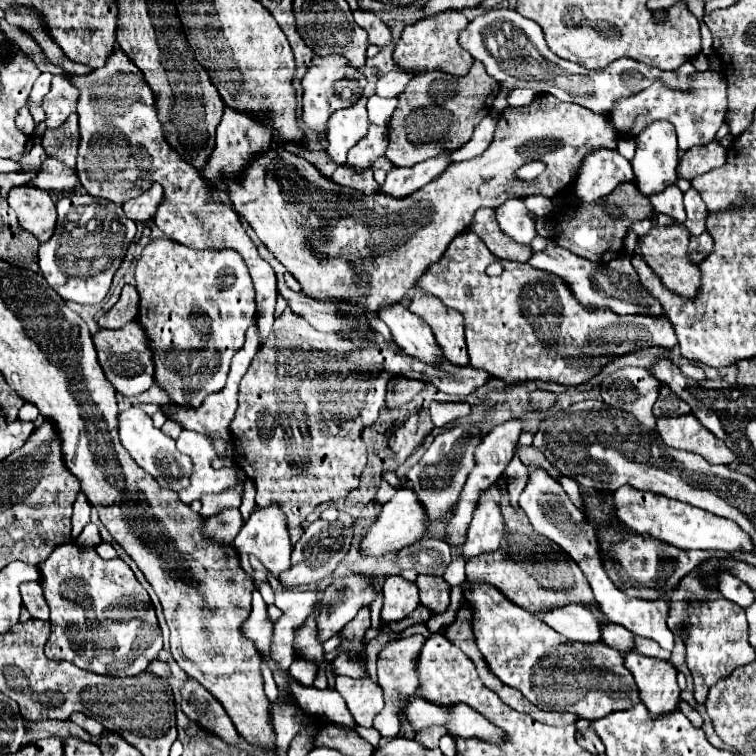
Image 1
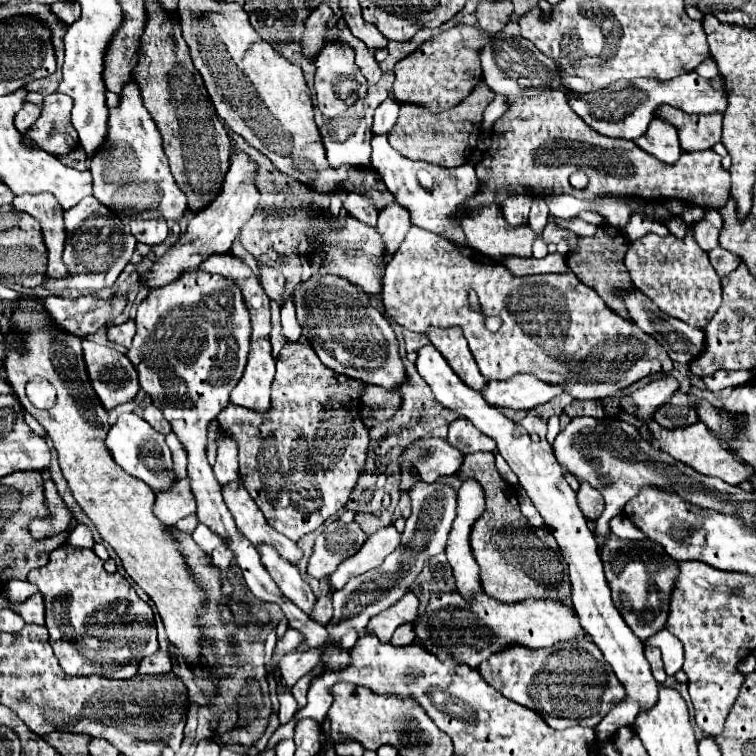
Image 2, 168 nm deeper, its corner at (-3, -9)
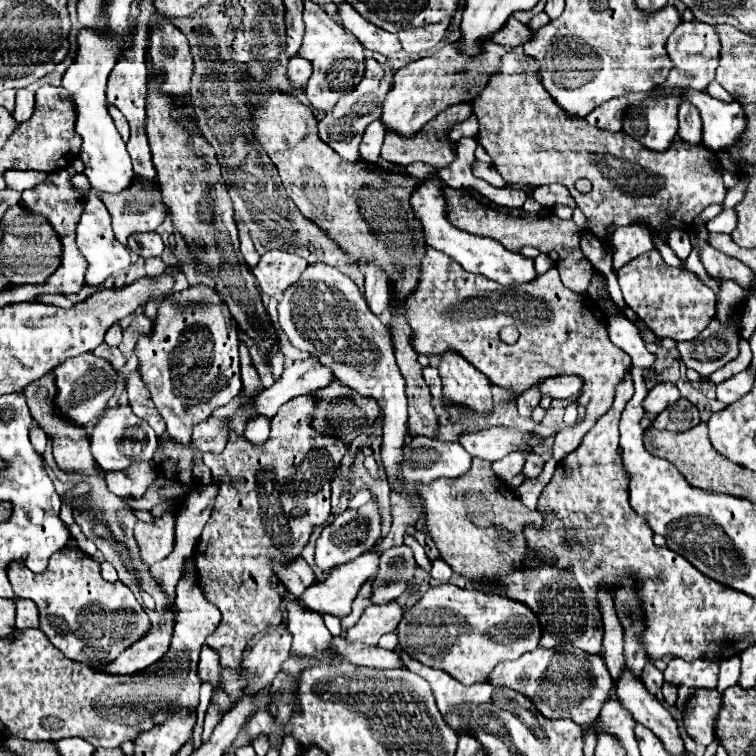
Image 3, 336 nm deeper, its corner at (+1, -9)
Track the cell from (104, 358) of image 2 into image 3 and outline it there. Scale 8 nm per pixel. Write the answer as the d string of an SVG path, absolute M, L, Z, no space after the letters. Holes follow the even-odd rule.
M84 352L76 358L68 358L56 368L56 386L60 390L60 398L56 398L56 404L68 418L80 424L88 424L94 418L102 416L106 410L108 400L116 392L116 380L118 380L118 370L112 366L110 360L94 356L92 352Z

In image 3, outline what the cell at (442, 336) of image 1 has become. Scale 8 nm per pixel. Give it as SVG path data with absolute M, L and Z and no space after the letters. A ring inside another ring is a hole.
M456 350L440 354L438 370L444 384L444 398L448 398L448 402L470 406L476 414L490 412L492 384L462 354L458 354Z

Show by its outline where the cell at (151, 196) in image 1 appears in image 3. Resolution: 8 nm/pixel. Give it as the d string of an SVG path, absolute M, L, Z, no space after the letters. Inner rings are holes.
M144 232L144 234L132 234L128 238L128 248L136 252L138 256L150 258L150 256L160 256L164 250L162 236L158 232Z

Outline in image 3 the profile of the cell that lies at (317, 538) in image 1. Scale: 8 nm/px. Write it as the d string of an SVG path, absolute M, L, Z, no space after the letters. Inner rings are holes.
M368 502L360 510L346 510L334 518L332 524L328 524L320 538L316 540L316 566L322 570L330 570L336 564L348 562L356 556L360 556L364 550L370 550L380 538L380 514L378 514L378 504Z

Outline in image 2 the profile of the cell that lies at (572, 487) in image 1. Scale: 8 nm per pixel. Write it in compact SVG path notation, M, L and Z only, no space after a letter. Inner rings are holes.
M608 538L606 546L600 550L600 558L604 562L604 574L612 590L614 606L620 610L624 622L632 628L632 632L642 642L646 642L666 624L668 602L674 580L678 576L676 560L670 558L664 548L652 540L632 542L620 538Z

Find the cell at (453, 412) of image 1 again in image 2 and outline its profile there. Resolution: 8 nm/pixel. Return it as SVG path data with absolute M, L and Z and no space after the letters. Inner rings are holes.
M464 418L454 420L450 424L448 442L452 446L456 446L464 454L494 452L496 450L496 442L492 442L492 438L488 438L486 434L482 434L480 430L476 430L476 426L472 426L472 422L468 422Z

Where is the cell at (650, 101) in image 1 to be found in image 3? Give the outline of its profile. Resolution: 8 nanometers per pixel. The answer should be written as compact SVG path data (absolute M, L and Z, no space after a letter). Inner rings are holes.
M682 102L678 108L678 136L680 140L688 142L688 144L702 144L702 120L700 120L700 112L690 104L690 102Z

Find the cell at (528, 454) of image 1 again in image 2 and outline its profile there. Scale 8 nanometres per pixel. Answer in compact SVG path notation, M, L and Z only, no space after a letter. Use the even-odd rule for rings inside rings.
M424 346L418 352L416 368L420 376L428 382L432 388L436 400L460 414L462 418L470 420L480 432L490 436L498 444L498 452L502 458L508 462L512 472L518 476L520 486L526 490L528 498L534 502L536 510L542 514L548 530L556 538L564 560L568 562L568 576L570 576L570 586L572 586L572 602L578 612L582 628L592 636L596 646L602 650L606 662L612 666L616 678L620 684L626 688L626 698L614 706L606 718L595 727L596 738L599 741L605 741L622 726L632 726L640 710L648 710L656 704L658 698L658 682L654 680L650 672L650 664L644 658L644 644L632 634L632 630L626 626L614 602L612 602L611 591L608 588L608 582L604 578L602 570L602 560L598 554L598 544L588 528L588 522L584 520L584 514L578 508L576 502L576 492L566 484L560 464L556 462L556 456L552 454L552 448L546 440L534 442L530 440L528 432L518 424L508 420L498 408L490 406L480 392L470 390L460 378L456 378L454 370L448 366L444 356L434 348L434 346Z

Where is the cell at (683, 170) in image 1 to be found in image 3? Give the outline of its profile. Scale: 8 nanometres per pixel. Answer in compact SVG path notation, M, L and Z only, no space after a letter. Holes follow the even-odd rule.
M494 74L472 108L480 126L478 142L508 184L542 186L558 182L572 190L578 178L592 182L582 210L590 220L590 232L598 238L608 238L618 226L636 218L648 218L648 228L666 238L672 228L690 228L694 216L706 206L724 202L722 168L716 154L706 146L688 146L676 140L666 152L652 152L626 132L612 134L588 126L584 118L570 116L560 108L538 82L538 76Z

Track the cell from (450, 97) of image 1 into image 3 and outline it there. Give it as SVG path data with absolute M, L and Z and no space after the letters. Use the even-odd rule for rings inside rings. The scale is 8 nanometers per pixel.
M462 102L462 104L456 104L444 112L440 112L432 122L428 122L418 134L414 136L400 136L398 132L390 130L384 138L384 146L382 146L382 158L388 160L388 162L394 162L394 164L402 164L402 166L408 166L412 162L424 162L428 166L434 166L436 170L440 168L446 168L454 158L456 158L456 152L452 150L452 144L450 144L450 138L448 138L448 130L460 122L464 122L466 118L472 116L472 106L470 102Z

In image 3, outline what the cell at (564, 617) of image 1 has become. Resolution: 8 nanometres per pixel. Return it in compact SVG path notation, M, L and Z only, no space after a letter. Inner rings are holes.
M440 584L404 612L396 634L400 648L408 654L416 656L422 652L422 664L446 670L462 684L476 684L486 682L498 662L516 660L524 652L534 650L542 636L542 624L532 608L508 596Z

